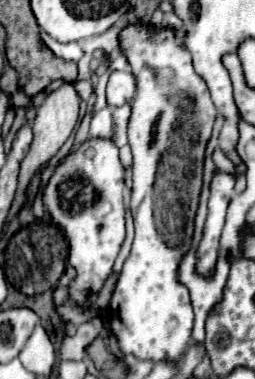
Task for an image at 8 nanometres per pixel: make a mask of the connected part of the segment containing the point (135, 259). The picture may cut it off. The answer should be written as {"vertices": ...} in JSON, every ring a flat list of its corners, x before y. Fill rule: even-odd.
{"vertices":[[134,22,120,32,118,42,136,78,136,96,130,102,132,114,128,120,128,140,134,154,134,164,132,164,134,184,132,184,130,208,134,216,136,236,132,242,132,252,120,272,120,280,116,282,112,302,108,308,108,318,124,354,132,352,136,358,142,360,150,358,154,362,160,360,178,362,188,346,190,330,194,324,190,294,188,288,178,280,178,268,184,254,188,254,188,250,192,248,194,218,202,192,204,154,218,112,208,94,206,82,192,68,188,50,176,42,174,30,144,22]]}

